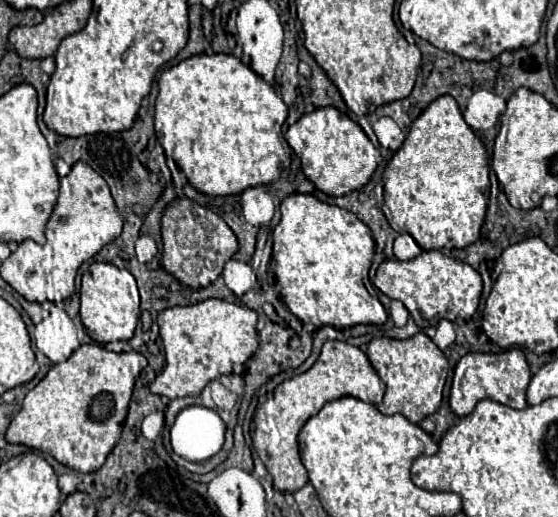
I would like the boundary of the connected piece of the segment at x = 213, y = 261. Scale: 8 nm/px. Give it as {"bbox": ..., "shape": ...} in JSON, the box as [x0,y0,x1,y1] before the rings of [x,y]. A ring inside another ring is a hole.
{"bbox":[161,197,237,289],"shape":[[[183,197],[175,199],[163,213],[161,219],[161,233],[163,233],[163,267],[173,273],[181,283],[199,289],[207,287],[211,281],[215,281],[221,271],[223,263],[233,257],[237,251],[237,237],[229,229],[229,225],[209,211],[207,207],[201,207],[199,203]]]}

